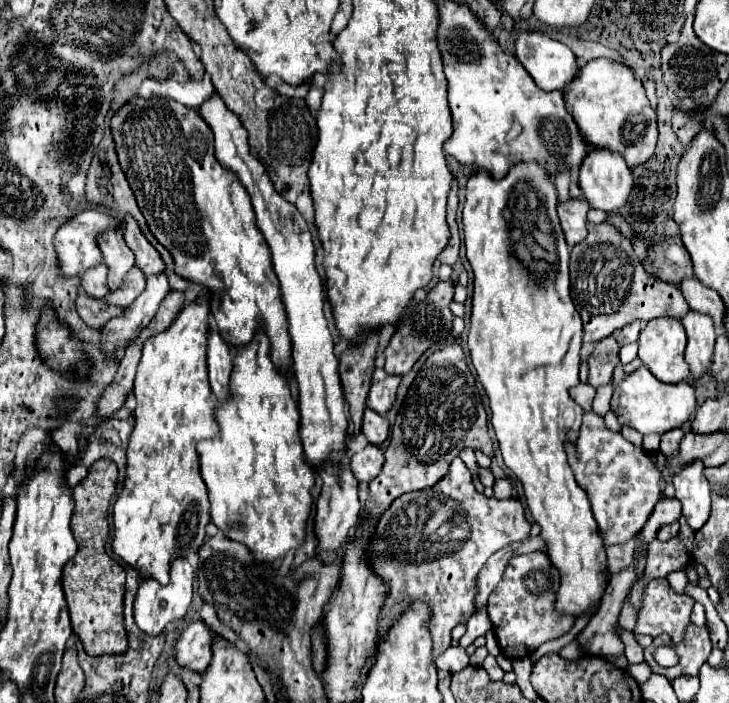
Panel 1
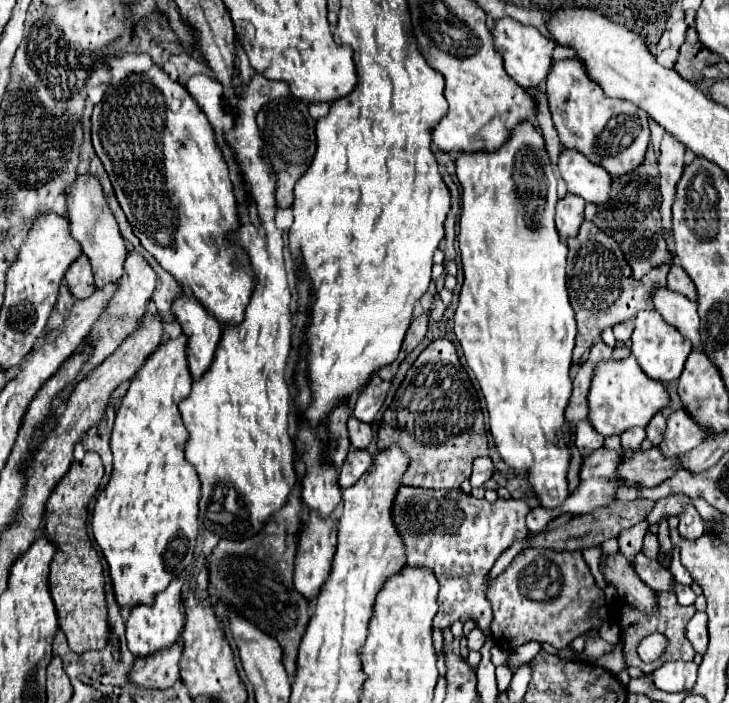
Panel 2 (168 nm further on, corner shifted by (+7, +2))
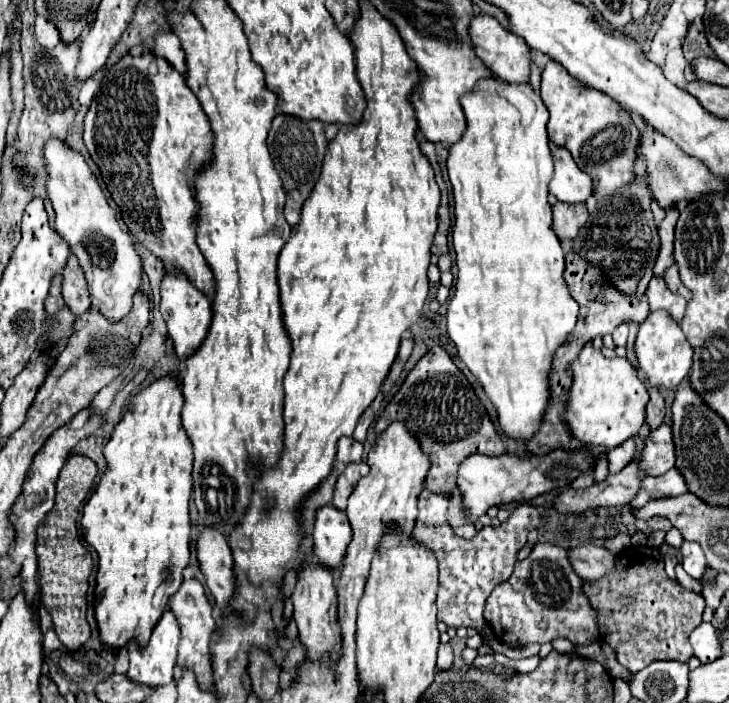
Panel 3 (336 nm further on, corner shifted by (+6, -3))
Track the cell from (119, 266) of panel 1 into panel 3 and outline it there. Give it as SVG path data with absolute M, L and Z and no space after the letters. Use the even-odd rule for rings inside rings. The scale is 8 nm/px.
M50 140L44 146L44 158L48 162L48 196L56 212L56 232L70 244L72 254L84 268L90 288L92 306L96 306L106 318L122 320L132 308L132 294L140 290L142 264L126 232L120 230L114 210L108 206L106 196L96 182L86 160L66 148L60 140Z

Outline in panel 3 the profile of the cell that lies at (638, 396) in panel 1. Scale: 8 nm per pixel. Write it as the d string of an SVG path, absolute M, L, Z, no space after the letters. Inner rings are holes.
M588 342L570 368L574 374L574 384L568 408L564 412L564 420L572 436L578 438L582 444L606 450L616 448L624 440L636 436L646 420L644 408L648 404L648 390L646 384L638 378L638 370L630 364L630 360L608 360Z

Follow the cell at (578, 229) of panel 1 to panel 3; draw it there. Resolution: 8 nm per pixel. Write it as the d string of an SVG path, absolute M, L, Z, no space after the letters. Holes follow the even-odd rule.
M556 202L552 206L552 212L554 212L554 220L552 220L554 232L560 238L560 242L574 240L588 220L588 212L584 204Z

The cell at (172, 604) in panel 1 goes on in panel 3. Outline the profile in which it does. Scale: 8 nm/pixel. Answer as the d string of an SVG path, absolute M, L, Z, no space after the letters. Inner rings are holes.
M166 610L152 630L150 642L144 648L130 644L128 678L144 686L164 686L172 680L180 640L180 626L172 610Z

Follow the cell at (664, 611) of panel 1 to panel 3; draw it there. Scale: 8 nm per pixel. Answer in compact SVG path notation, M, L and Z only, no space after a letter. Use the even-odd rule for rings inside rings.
M584 544L570 548L570 560L582 580L598 580L604 572L612 570L612 564L616 564L616 552L610 552L604 546Z

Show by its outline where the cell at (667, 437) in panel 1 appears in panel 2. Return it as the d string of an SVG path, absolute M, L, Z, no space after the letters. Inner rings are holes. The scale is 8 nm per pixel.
M657 413L657 415L651 419L651 423L645 427L645 431L647 431L647 439L649 439L653 445L657 445L659 439L663 437L665 423L667 423L667 419L665 419L661 413Z

